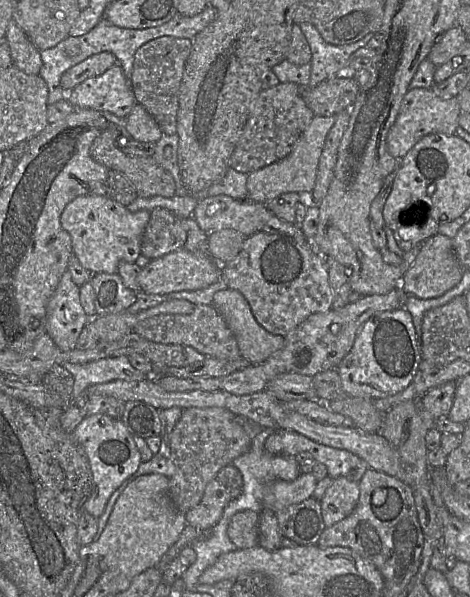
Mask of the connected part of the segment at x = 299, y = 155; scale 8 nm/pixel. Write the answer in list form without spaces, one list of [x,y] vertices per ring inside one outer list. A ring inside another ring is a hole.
[[[335,115],[314,116],[292,151],[286,157],[248,174],[246,184],[247,199],[255,203],[266,204],[270,200],[288,192],[309,196],[315,185],[319,159],[326,136],[334,123]]]

